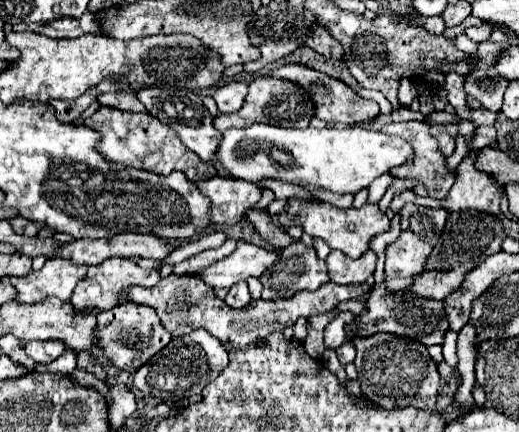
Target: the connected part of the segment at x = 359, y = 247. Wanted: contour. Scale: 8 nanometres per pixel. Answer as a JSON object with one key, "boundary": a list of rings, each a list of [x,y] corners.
{"boundary":[[[289,199],[285,209],[277,215],[281,227],[287,231],[291,225],[299,225],[303,227],[305,233],[309,233],[311,237],[319,237],[323,239],[331,249],[339,249],[343,251],[345,255],[357,259],[363,255],[363,251],[369,249],[369,239],[377,233],[383,233],[389,229],[389,219],[383,211],[379,211],[377,205],[373,203],[365,203],[363,207],[355,209],[355,207],[349,207],[349,209],[339,209],[331,203],[321,203],[319,199]]]}

